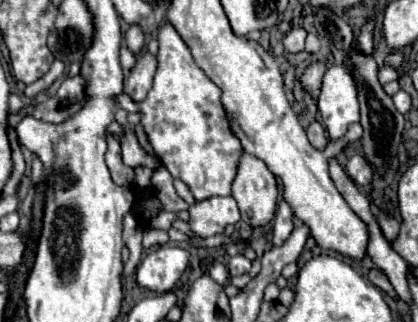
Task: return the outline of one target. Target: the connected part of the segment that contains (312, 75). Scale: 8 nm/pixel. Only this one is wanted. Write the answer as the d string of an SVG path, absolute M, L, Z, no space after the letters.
M314 62L314 64L310 64L310 66L302 72L302 76L300 76L302 88L304 88L314 100L318 100L318 96L320 96L324 72L326 72L326 64L324 64L324 62Z

